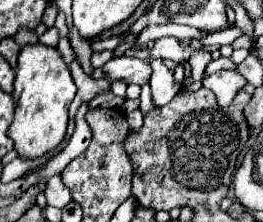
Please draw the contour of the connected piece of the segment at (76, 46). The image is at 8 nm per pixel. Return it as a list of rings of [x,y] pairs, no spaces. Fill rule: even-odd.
[[[72,29],[72,35],[70,35],[70,45],[72,49],[76,51],[76,61],[82,65],[82,69],[90,75],[92,73],[92,65],[90,65],[90,55],[92,55],[92,49],[90,49],[90,43],[84,41],[76,29]]]

